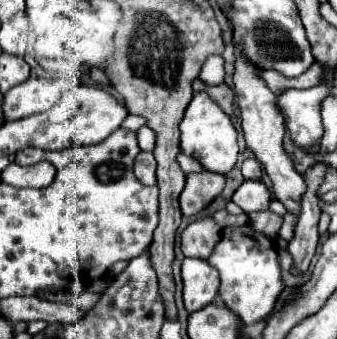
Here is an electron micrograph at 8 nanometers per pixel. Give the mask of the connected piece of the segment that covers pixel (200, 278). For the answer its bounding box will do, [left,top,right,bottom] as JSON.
[183,259,219,313]

